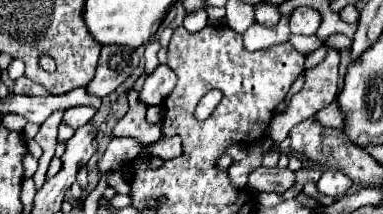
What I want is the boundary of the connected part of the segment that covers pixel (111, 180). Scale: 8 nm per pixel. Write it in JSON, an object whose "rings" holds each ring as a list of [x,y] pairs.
{"rings":[[[113,171],[108,177],[108,186],[114,188],[120,194],[128,195],[130,192],[129,184],[121,177],[120,173]]]}

